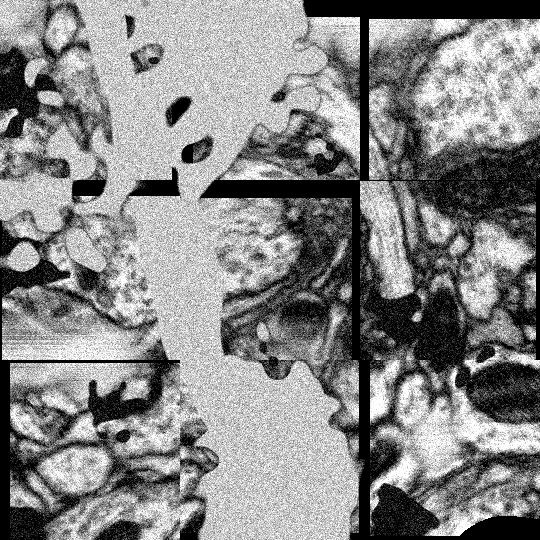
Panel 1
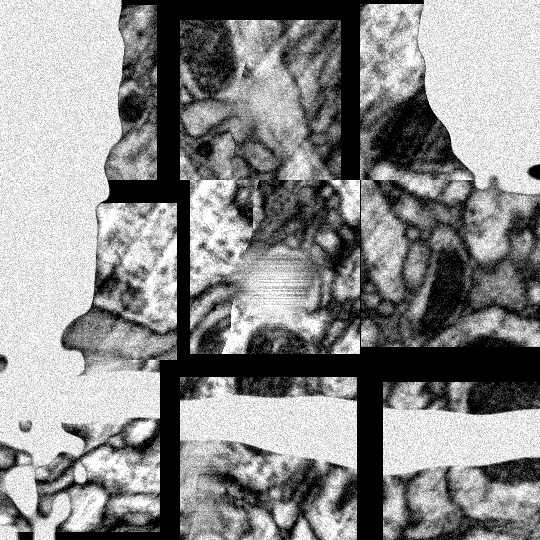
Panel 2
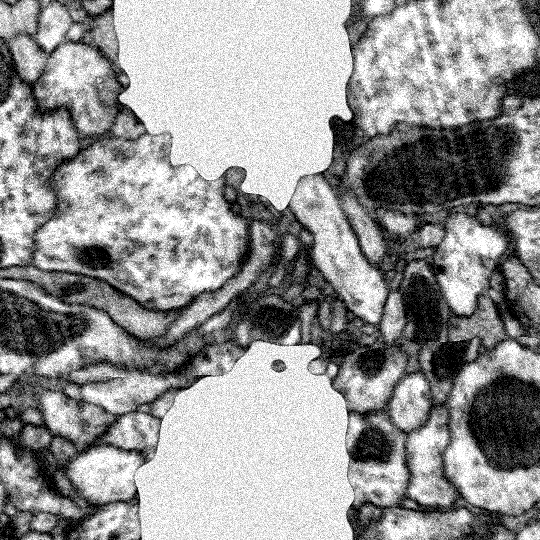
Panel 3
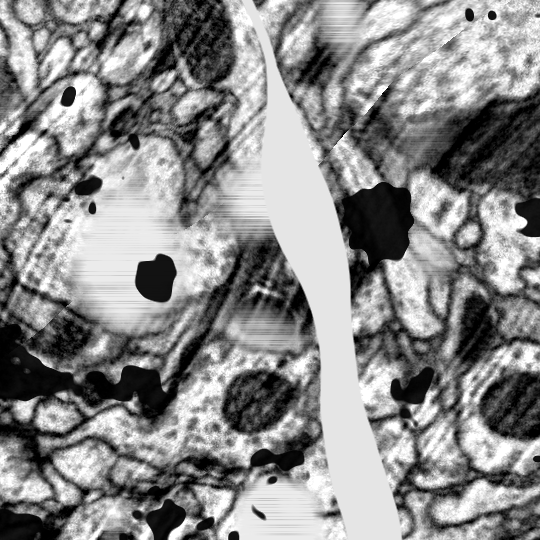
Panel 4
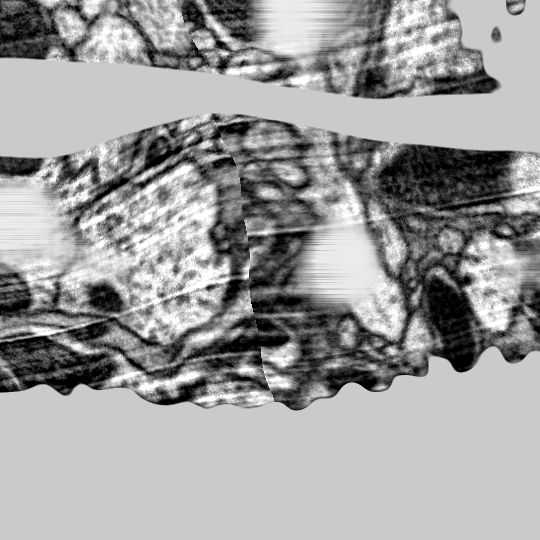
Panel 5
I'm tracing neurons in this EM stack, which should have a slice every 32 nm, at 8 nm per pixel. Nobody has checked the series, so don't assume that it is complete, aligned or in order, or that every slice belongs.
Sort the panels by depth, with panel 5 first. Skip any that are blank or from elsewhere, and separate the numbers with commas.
5, 3, 1, 2, 4

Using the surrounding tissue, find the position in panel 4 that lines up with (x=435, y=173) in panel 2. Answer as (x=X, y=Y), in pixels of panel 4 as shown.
(x=470, y=194)

